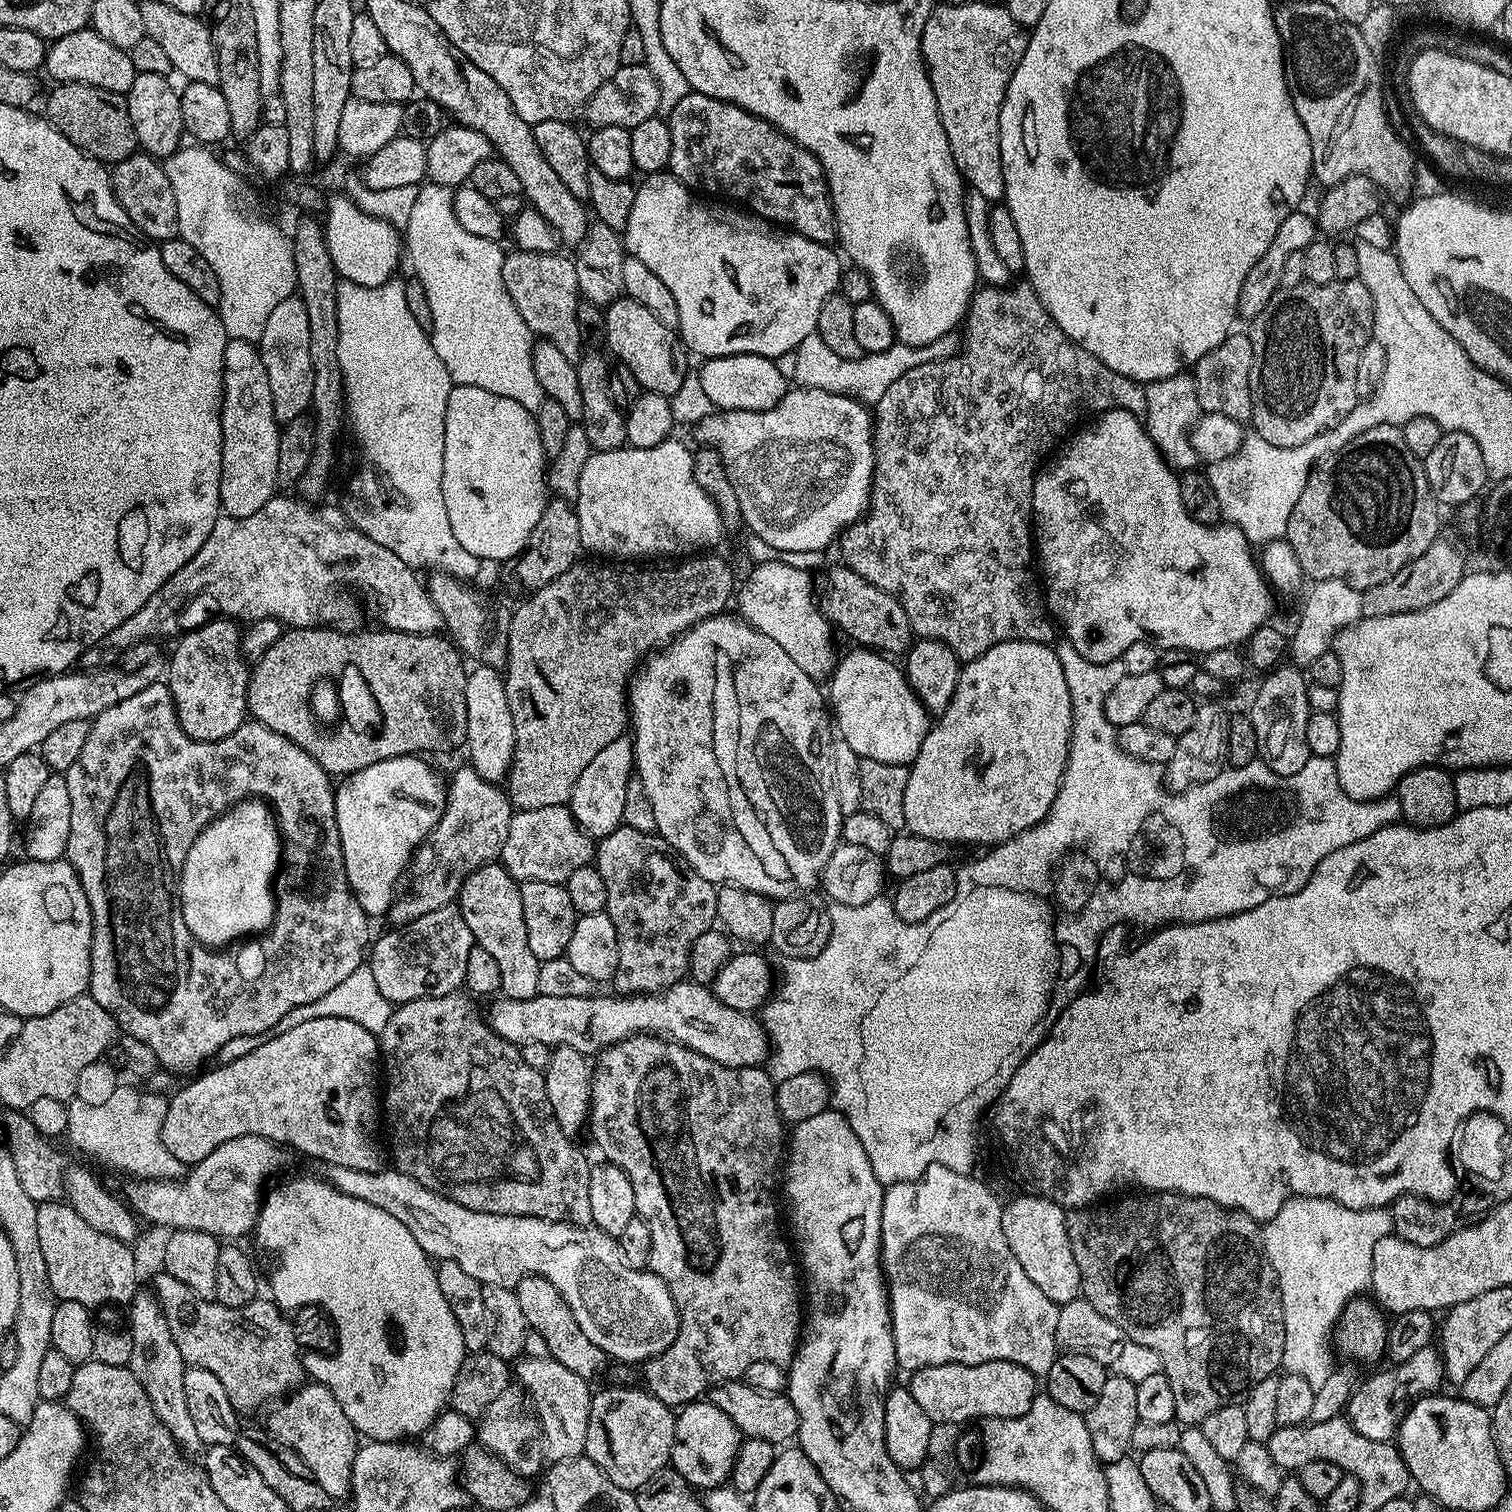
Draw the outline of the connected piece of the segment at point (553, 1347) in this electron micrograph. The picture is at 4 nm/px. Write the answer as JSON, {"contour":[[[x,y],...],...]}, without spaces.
{"contour":[[[521,1276],[515,1286],[515,1294],[518,1298],[518,1306],[522,1306],[522,1315],[526,1317],[529,1329],[542,1334],[546,1341],[546,1350],[552,1359],[562,1362],[566,1370],[572,1370],[586,1381],[591,1381],[604,1368],[606,1357],[604,1352],[586,1334],[582,1334],[582,1326],[574,1318],[570,1306],[558,1294],[558,1290],[544,1276]]]}

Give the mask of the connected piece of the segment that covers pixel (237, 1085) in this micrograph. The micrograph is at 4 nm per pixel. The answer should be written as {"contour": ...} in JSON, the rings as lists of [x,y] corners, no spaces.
{"contour":[[[310,1018],[310,1022],[293,1026],[234,1062],[204,1070],[209,1072],[201,1071],[192,1078],[197,1080],[178,1089],[172,1100],[170,1096],[167,1101],[164,1121],[160,1124],[160,1138],[180,1166],[202,1162],[210,1150],[222,1142],[230,1142],[230,1138],[261,1136],[281,1146],[289,1144],[304,1156],[324,1160],[325,1165],[381,1171],[386,1164],[386,1148],[376,1137],[376,1119],[382,1116],[377,1056],[377,1033],[366,1030],[366,1026],[350,1022],[350,1018]]]}

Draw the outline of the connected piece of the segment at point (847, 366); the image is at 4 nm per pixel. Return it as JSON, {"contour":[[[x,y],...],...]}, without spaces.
{"contour":[[[815,334],[802,338],[802,342],[796,347],[792,360],[792,372],[796,375],[795,383],[801,388],[817,388],[843,396],[855,396],[861,404],[874,406],[890,390],[893,382],[898,382],[906,370],[914,370],[914,366],[929,364],[935,360],[945,360],[961,351],[962,340],[959,335],[949,334],[938,338],[929,344],[923,344],[920,348],[912,348],[909,344],[894,343],[890,350],[885,352],[870,352],[858,358],[842,358],[834,354],[826,342]]]}

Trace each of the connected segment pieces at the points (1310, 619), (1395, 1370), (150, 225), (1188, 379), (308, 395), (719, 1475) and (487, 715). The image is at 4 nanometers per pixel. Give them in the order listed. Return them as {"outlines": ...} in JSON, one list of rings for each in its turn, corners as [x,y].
{"outlines":[[[[1338,578],[1317,580],[1311,585],[1308,597],[1300,608],[1300,621],[1296,624],[1296,633],[1290,636],[1290,660],[1295,667],[1306,670],[1321,654],[1333,647],[1336,635],[1342,629],[1357,624],[1364,616],[1361,589],[1350,586]]],[[[1429,1346],[1418,1350],[1414,1358],[1406,1358],[1406,1362],[1392,1364],[1385,1372],[1376,1372],[1369,1380],[1362,1379],[1355,1385],[1355,1391],[1348,1400],[1346,1418],[1362,1434],[1362,1438],[1391,1441],[1400,1431],[1400,1419],[1409,1410],[1414,1400],[1421,1396],[1430,1396],[1437,1391],[1441,1383],[1445,1383],[1444,1363],[1439,1351]]],[[[137,154],[114,165],[110,175],[112,177],[112,193],[116,195],[116,200],[122,206],[122,210],[126,210],[126,214],[130,214],[134,226],[138,226],[138,230],[143,236],[153,242],[174,240],[179,237],[178,205],[174,202],[174,190],[170,186],[170,178],[166,178],[163,163],[159,159],[147,154]]],[[[1183,372],[1168,379],[1145,385],[1145,425],[1164,460],[1176,472],[1193,471],[1200,462],[1191,441],[1191,429],[1201,416],[1200,403],[1191,373]]],[[[293,294],[274,310],[270,310],[270,318],[266,318],[266,326],[258,341],[262,366],[266,366],[266,378],[270,378],[270,398],[274,398],[274,414],[281,425],[289,424],[294,418],[305,415],[311,409],[314,394],[314,370],[310,362],[310,318],[306,316],[306,306],[299,295]]],[[[707,1399],[693,1400],[679,1409],[674,1426],[674,1446],[671,1467],[691,1484],[693,1489],[711,1490],[719,1488],[731,1477],[734,1458],[740,1449],[742,1437],[738,1426],[718,1410]]],[[[477,665],[466,682],[467,738],[470,766],[492,783],[501,781],[512,764],[514,746],[513,715],[506,699],[503,673],[492,667]]]]}

